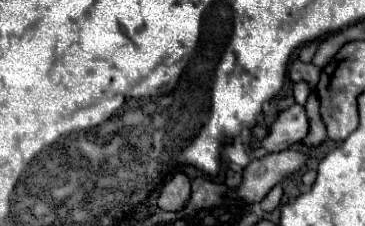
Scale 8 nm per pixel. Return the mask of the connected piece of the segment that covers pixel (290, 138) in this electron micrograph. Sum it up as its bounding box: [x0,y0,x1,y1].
[252,105,308,153]

